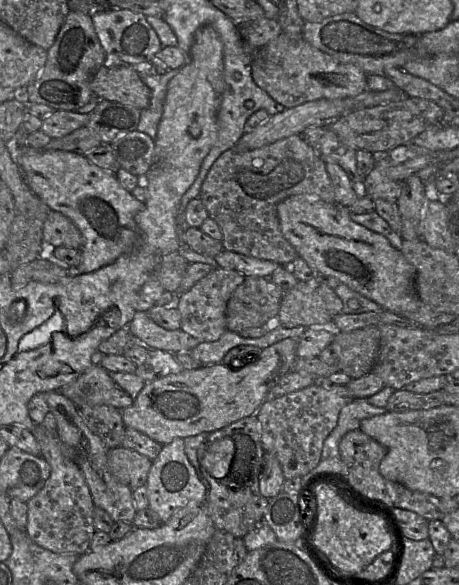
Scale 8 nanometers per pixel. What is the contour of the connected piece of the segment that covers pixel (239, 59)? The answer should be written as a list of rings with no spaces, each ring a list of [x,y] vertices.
[[[233,33],[232,37],[227,37],[227,42],[224,42],[223,50],[227,61],[227,99],[226,106],[223,112],[223,130],[221,133],[221,128],[218,125],[217,137],[213,143],[208,154],[204,158],[200,171],[190,186],[190,188],[184,193],[181,199],[181,204],[179,207],[177,215],[177,227],[179,238],[182,242],[180,247],[180,254],[189,262],[199,262],[207,263],[213,266],[213,268],[218,267],[214,258],[208,257],[206,255],[199,254],[189,248],[189,246],[183,245],[182,234],[186,228],[185,224],[185,209],[190,200],[199,197],[202,184],[209,172],[211,166],[215,160],[226,150],[232,149],[237,142],[241,139],[243,134],[246,132],[246,122],[248,118],[256,111],[264,109],[269,115],[274,115],[285,110],[285,107],[278,102],[276,102],[267,92],[261,89],[254,82],[251,73],[251,58],[252,55],[244,50],[243,41],[237,33]]]

